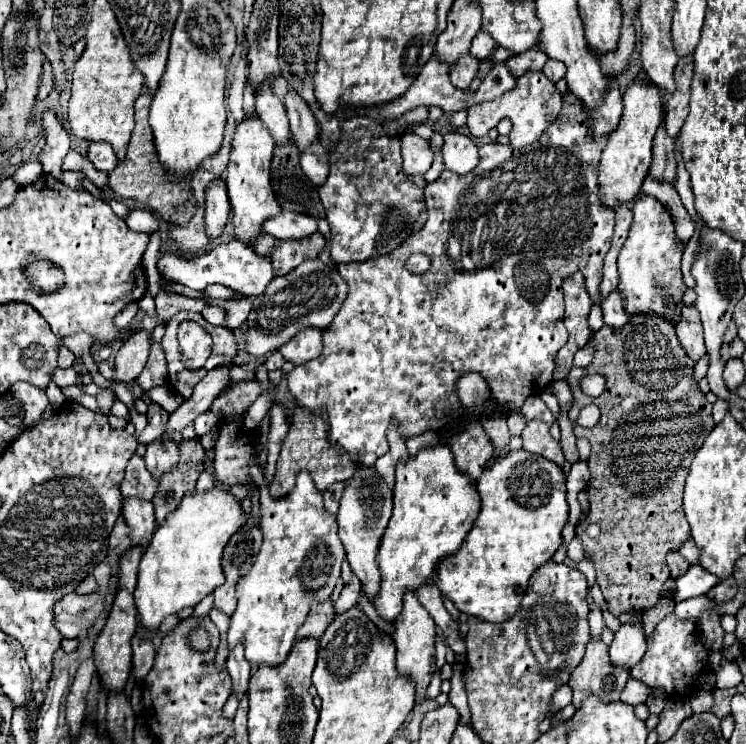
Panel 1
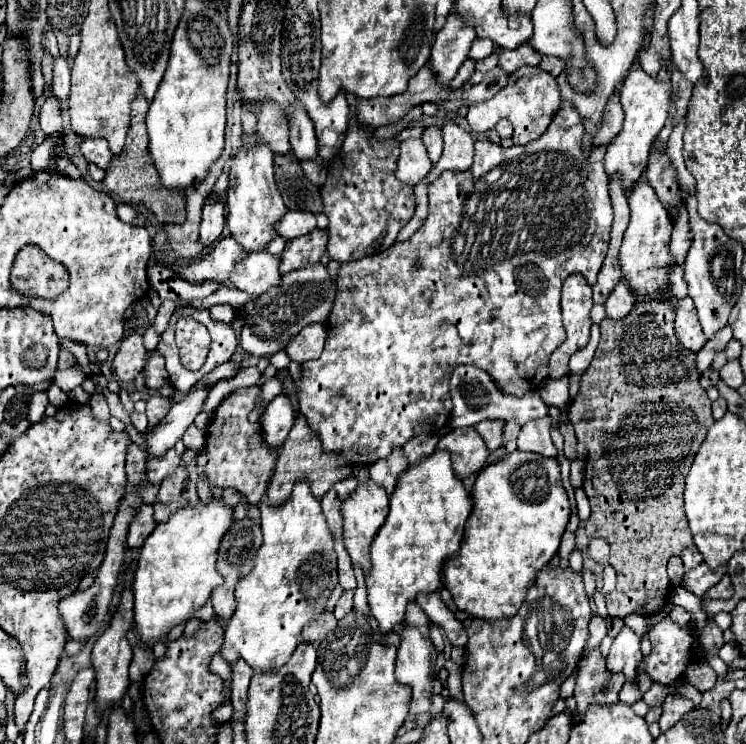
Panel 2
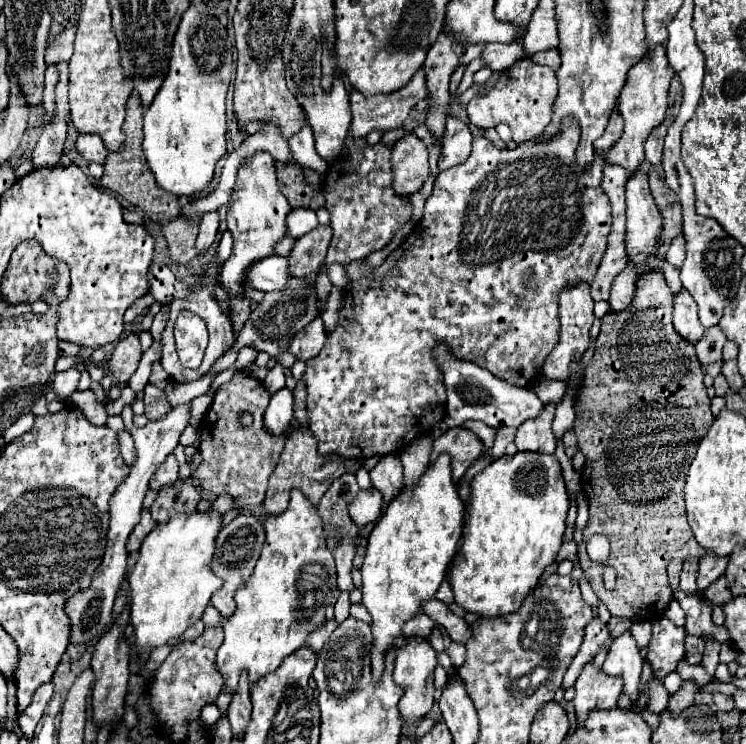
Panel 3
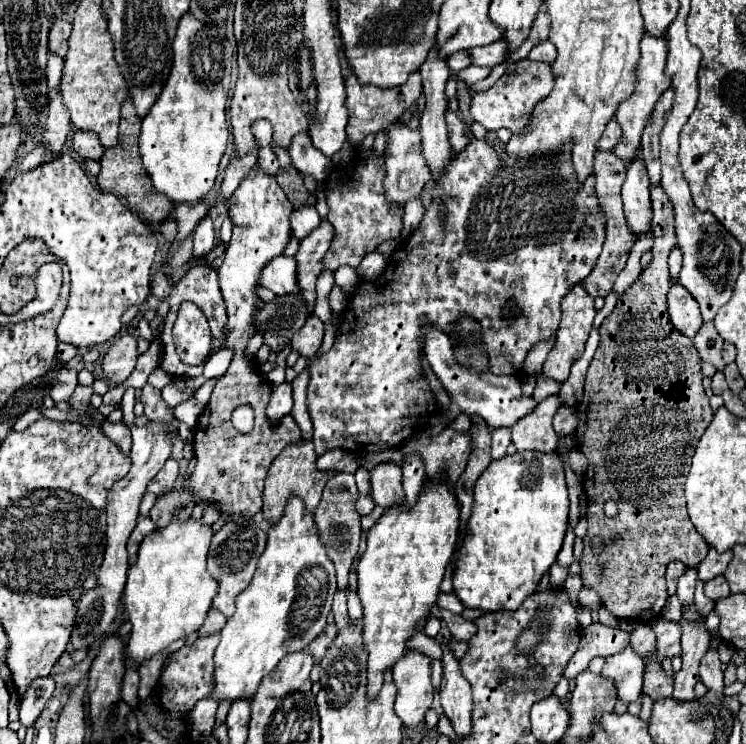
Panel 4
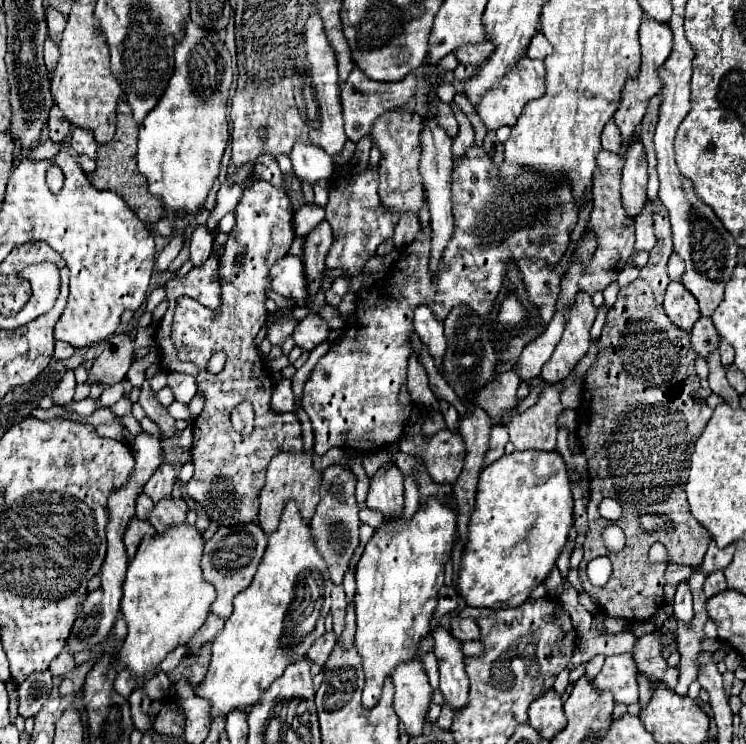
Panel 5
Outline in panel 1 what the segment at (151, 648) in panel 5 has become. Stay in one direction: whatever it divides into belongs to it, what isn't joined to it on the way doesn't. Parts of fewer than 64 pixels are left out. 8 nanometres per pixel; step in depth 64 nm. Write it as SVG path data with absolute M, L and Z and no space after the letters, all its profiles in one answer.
M212 488L204 494L186 494L180 506L168 514L142 554L134 590L138 620L148 632L156 632L166 616L194 608L224 582L220 564L222 550L246 518L248 516L240 510L240 502L228 490L220 488Z

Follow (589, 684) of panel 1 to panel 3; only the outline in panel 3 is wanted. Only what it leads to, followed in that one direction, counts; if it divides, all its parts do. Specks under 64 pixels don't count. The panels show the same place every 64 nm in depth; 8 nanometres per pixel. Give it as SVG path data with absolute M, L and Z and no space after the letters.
M586 664L576 680L574 708L578 724L584 724L592 710L614 708L620 696L620 686L620 678L608 676L602 670L596 670L592 664Z

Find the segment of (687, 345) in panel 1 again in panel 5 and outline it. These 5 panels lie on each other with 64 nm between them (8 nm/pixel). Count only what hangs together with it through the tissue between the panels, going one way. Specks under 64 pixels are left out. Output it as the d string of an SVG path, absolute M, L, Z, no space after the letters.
M682 282L668 284L666 296L664 296L664 310L666 310L668 318L672 320L672 324L676 324L688 332L692 330L694 322L700 318L696 298L692 298L692 294L684 288Z

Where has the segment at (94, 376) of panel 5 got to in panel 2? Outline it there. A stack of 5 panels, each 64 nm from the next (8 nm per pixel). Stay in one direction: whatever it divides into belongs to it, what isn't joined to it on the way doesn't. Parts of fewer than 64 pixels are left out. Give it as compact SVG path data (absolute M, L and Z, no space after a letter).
M136 332L126 336L120 342L120 348L112 362L116 378L124 384L132 382L138 376L138 372L144 368L144 356L146 356L146 348L142 344L142 336Z

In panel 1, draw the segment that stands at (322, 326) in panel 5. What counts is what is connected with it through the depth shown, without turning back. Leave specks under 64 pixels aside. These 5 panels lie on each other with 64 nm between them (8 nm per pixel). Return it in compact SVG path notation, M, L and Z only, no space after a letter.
M304 328L292 342L284 344L278 350L288 362L300 366L312 358L318 358L322 354L322 330L318 328Z

